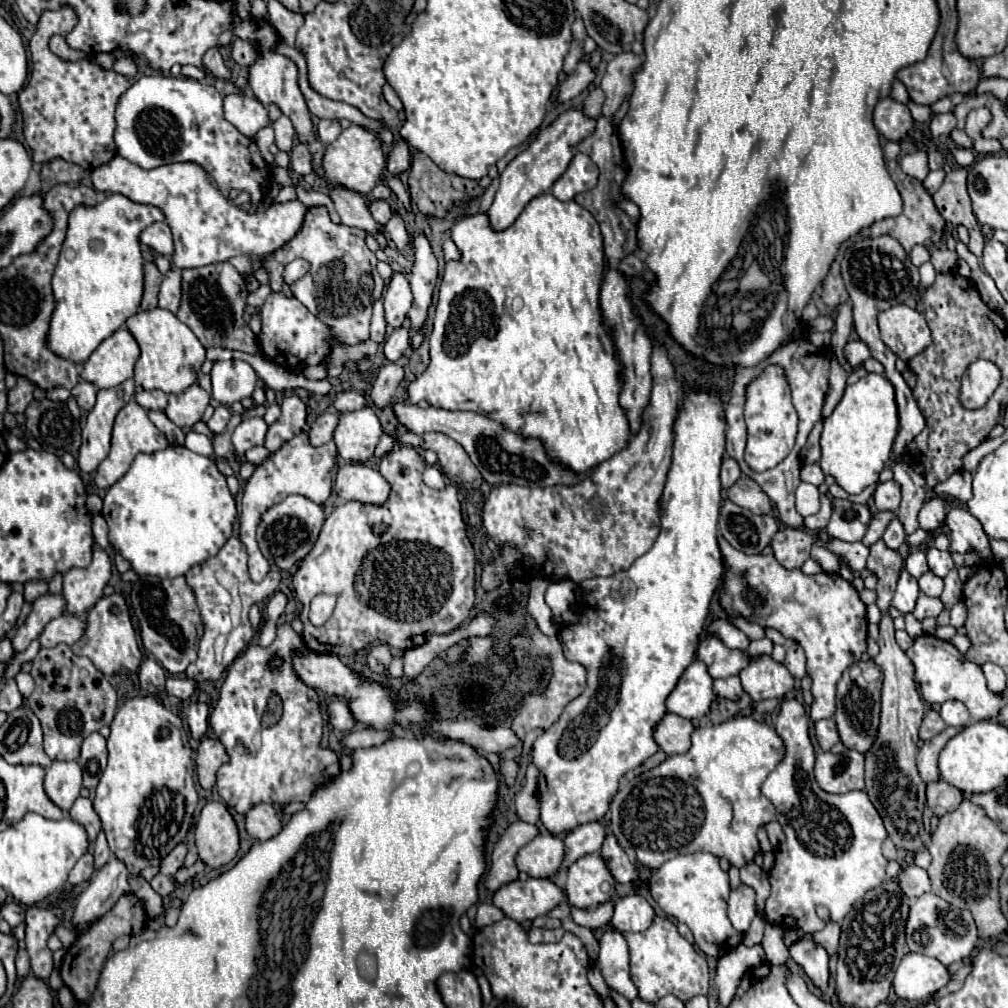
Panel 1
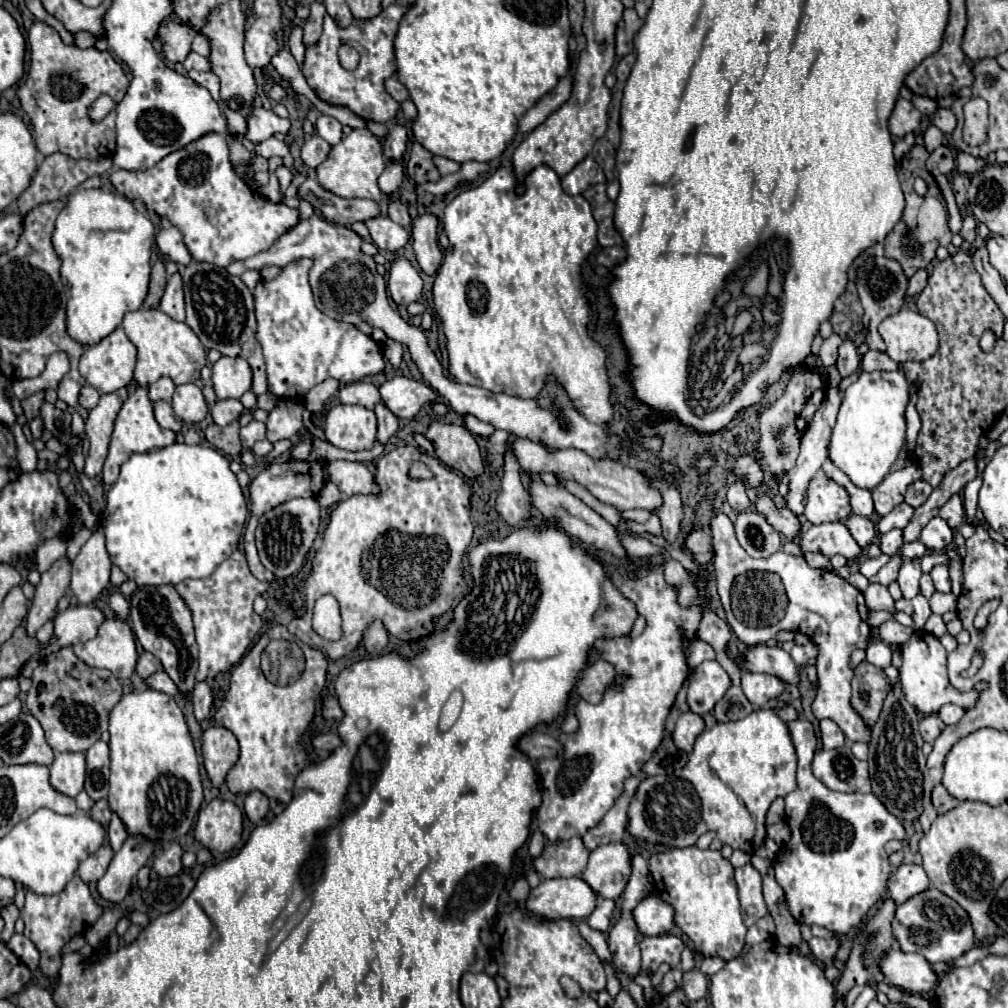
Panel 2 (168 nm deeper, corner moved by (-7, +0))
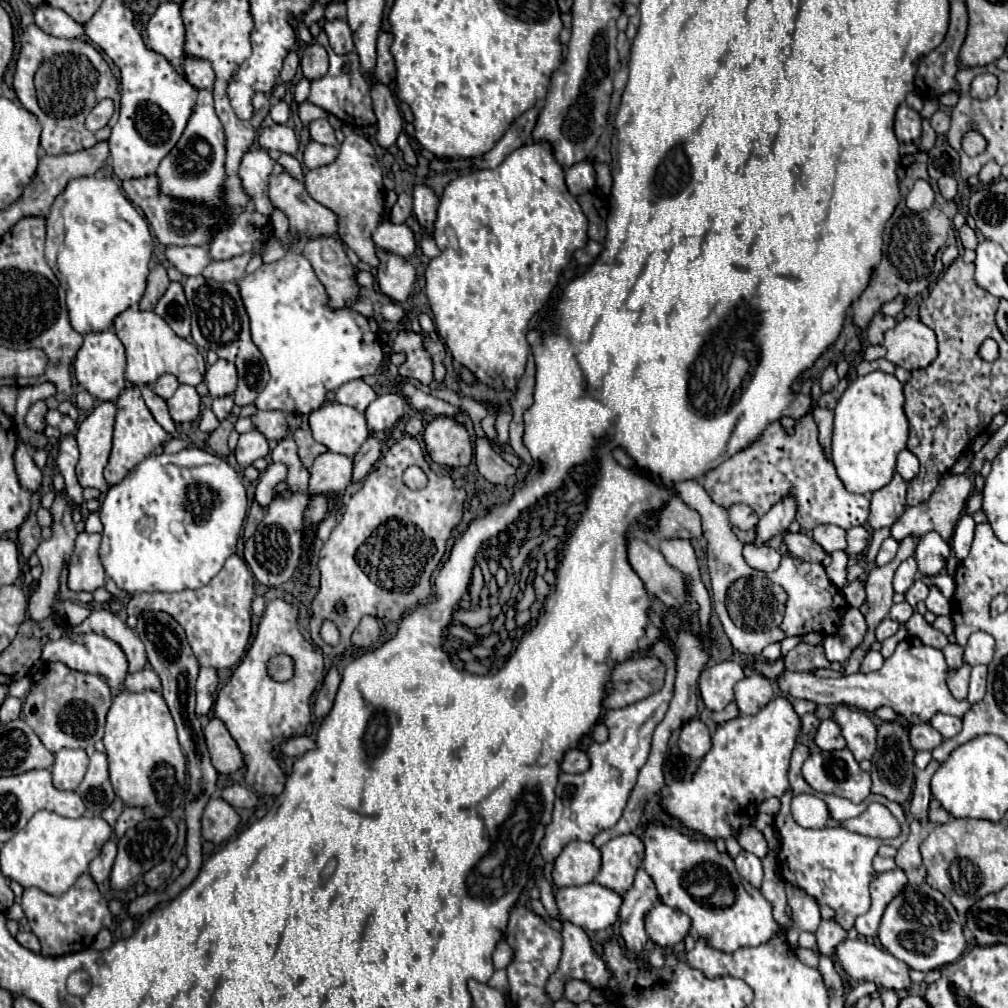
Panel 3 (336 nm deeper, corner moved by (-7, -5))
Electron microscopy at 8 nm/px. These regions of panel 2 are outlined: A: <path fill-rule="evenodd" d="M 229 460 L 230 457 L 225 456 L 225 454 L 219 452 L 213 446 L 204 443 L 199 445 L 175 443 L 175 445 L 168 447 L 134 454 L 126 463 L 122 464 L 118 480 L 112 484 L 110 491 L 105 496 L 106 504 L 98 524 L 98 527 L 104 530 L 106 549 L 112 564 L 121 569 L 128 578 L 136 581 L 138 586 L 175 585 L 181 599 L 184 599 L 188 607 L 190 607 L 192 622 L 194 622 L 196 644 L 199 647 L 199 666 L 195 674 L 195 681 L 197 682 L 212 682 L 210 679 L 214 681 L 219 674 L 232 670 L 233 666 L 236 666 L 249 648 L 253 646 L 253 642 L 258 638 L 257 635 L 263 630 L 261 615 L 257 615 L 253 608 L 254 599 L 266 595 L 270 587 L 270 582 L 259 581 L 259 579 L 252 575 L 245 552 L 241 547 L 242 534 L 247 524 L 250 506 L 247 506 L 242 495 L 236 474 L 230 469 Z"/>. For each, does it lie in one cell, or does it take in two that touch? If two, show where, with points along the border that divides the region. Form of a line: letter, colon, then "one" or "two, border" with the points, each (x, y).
A: two, border (240, 547), (237, 547), (209, 575), (201, 578), (185, 578), (175, 585)

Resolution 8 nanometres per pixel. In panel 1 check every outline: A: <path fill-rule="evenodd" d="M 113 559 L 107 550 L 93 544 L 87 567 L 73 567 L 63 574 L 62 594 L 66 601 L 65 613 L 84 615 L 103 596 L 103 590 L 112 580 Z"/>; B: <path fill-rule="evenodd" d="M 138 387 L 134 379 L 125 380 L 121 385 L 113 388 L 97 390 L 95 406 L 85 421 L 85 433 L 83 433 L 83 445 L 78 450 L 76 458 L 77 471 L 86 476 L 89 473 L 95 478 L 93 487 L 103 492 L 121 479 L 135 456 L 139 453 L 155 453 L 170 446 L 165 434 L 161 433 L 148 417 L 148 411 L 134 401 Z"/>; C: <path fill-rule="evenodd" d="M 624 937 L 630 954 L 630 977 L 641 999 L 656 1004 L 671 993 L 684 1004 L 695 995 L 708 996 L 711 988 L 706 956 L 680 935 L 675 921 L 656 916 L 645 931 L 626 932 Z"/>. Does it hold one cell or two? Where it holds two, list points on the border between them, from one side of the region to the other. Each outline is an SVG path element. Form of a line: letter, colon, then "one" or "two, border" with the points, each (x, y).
A: one
B: two, border (133, 400), (129, 400), (116, 413), (111, 429), (109, 450), (98, 463), (92, 476)
C: one

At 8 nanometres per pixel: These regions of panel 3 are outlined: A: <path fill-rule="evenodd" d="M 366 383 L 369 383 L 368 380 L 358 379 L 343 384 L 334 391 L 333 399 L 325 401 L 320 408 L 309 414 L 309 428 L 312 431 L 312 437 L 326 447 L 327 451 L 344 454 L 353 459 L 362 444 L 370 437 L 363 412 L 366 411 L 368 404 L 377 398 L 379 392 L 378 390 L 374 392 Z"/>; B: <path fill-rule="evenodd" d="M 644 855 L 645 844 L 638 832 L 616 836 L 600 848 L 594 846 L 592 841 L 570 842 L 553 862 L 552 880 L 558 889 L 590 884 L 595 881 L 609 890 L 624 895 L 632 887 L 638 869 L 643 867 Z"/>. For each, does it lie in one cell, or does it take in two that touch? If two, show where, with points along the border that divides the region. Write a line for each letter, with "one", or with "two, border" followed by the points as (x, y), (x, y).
A: two, border (332, 399), (340, 403), (352, 405), (362, 413)
B: two, border (599, 848), (600, 866), (595, 875), (595, 880)

